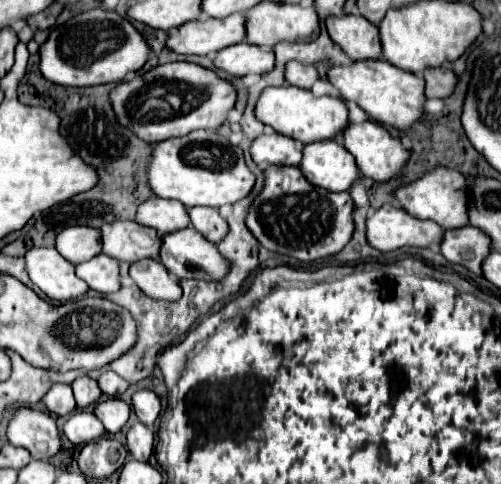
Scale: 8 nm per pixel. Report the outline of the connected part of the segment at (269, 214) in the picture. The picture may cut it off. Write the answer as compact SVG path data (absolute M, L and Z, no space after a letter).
M269 166L265 172L265 188L255 198L247 214L247 228L259 244L277 254L289 254L301 262L341 252L355 230L353 198L349 192L327 192L305 180L297 166Z

